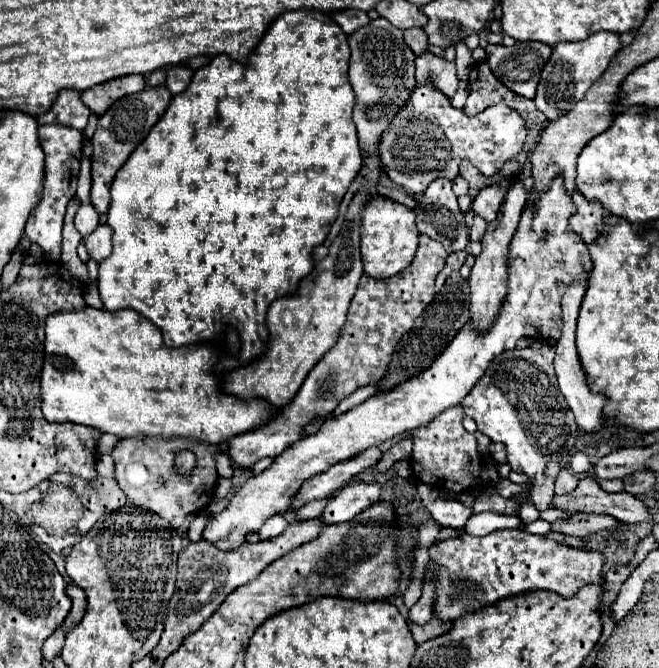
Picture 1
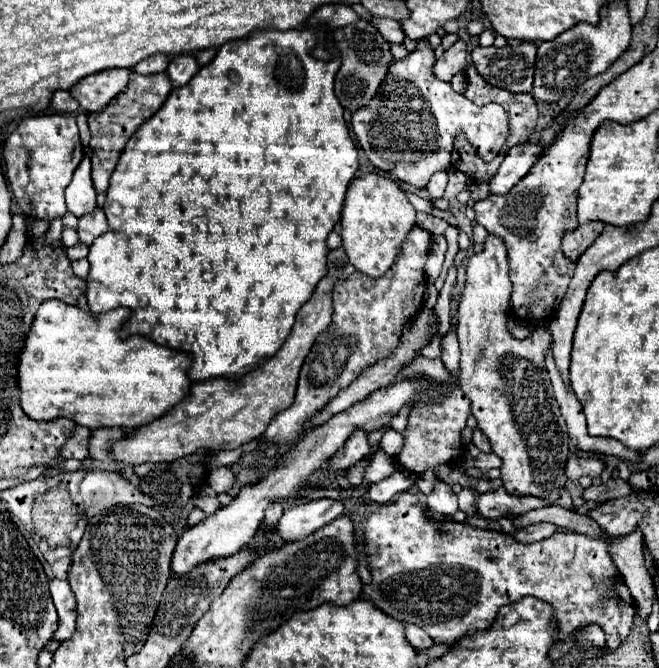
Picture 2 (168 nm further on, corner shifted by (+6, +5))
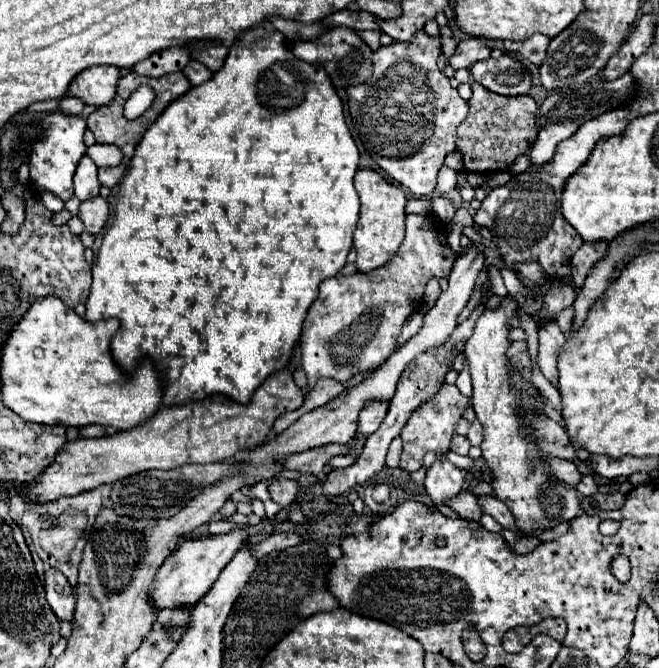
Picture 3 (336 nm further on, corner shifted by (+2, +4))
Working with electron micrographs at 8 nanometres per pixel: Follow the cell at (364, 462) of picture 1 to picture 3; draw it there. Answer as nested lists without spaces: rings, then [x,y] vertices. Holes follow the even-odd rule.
[[[367,401],[367,405],[363,405],[361,413],[359,413],[359,439],[367,439],[371,433],[375,433],[381,425],[381,421],[385,419],[389,409],[389,401]]]

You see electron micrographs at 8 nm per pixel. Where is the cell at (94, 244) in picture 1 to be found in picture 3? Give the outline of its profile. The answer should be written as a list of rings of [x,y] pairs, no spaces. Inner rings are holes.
[[[97,195],[93,199],[83,201],[81,207],[79,207],[77,217],[85,223],[85,229],[91,235],[97,235],[105,227],[107,217],[109,217],[109,203],[107,203],[107,199],[103,199],[103,197]]]

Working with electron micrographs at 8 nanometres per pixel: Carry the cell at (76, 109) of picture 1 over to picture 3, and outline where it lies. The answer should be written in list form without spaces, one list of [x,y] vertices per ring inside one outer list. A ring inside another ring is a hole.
[[[63,97],[61,103],[59,103],[59,107],[61,107],[61,111],[65,115],[79,115],[83,111],[83,105],[85,103],[81,99],[77,99],[77,97]]]

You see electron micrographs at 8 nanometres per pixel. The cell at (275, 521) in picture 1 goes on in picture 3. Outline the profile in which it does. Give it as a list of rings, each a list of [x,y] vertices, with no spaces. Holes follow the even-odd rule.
[[[279,477],[279,479],[269,481],[269,495],[281,507],[287,507],[293,501],[297,501],[299,493],[301,493],[301,483],[295,481],[295,479]]]

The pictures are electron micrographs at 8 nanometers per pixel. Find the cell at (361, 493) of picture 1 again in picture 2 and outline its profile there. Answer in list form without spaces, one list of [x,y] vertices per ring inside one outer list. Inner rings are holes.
[[[331,498],[309,500],[305,504],[291,504],[289,508],[285,508],[277,524],[277,530],[285,542],[293,542],[333,522],[335,518],[341,516],[343,510],[345,504],[341,500],[331,500]]]

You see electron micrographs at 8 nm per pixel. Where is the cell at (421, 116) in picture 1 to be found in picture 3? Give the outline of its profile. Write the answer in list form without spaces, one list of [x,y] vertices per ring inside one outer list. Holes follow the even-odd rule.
[[[417,31],[411,41],[393,41],[373,51],[371,77],[347,91],[353,127],[365,151],[415,197],[433,195],[437,171],[445,155],[455,149],[455,131],[467,117],[467,101],[459,97],[437,67],[439,55],[441,35],[431,37]]]

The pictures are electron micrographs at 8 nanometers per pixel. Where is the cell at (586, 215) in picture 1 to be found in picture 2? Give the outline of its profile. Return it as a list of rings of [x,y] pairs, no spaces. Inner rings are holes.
[[[589,222],[589,224],[581,224],[575,230],[565,232],[563,236],[563,252],[567,254],[567,258],[577,260],[601,234],[601,222]]]

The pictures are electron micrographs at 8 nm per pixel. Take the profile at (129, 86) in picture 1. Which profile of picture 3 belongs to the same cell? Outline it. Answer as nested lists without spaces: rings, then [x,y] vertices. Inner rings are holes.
[[[105,65],[89,67],[89,69],[83,69],[83,73],[79,73],[71,81],[69,93],[93,107],[107,105],[107,101],[115,97],[117,81],[119,81],[119,69],[105,67]]]

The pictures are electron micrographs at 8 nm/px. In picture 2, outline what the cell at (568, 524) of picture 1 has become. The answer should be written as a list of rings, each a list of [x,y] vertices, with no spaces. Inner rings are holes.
[[[539,522],[539,524],[531,524],[523,530],[515,530],[513,536],[519,540],[519,542],[535,542],[535,540],[541,540],[541,538],[547,538],[551,536],[553,532],[557,532],[559,528],[551,522]]]

